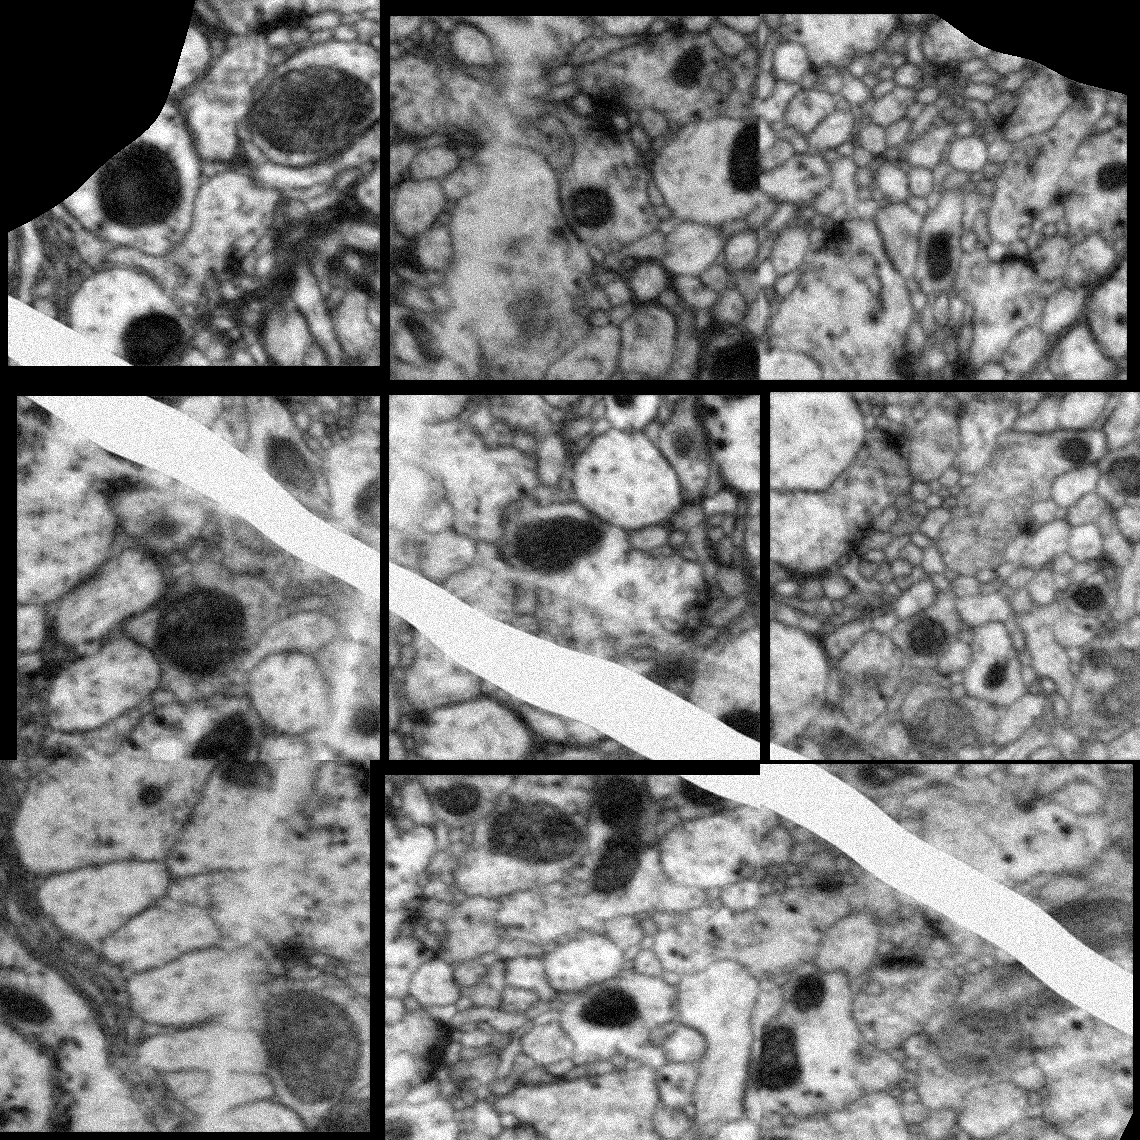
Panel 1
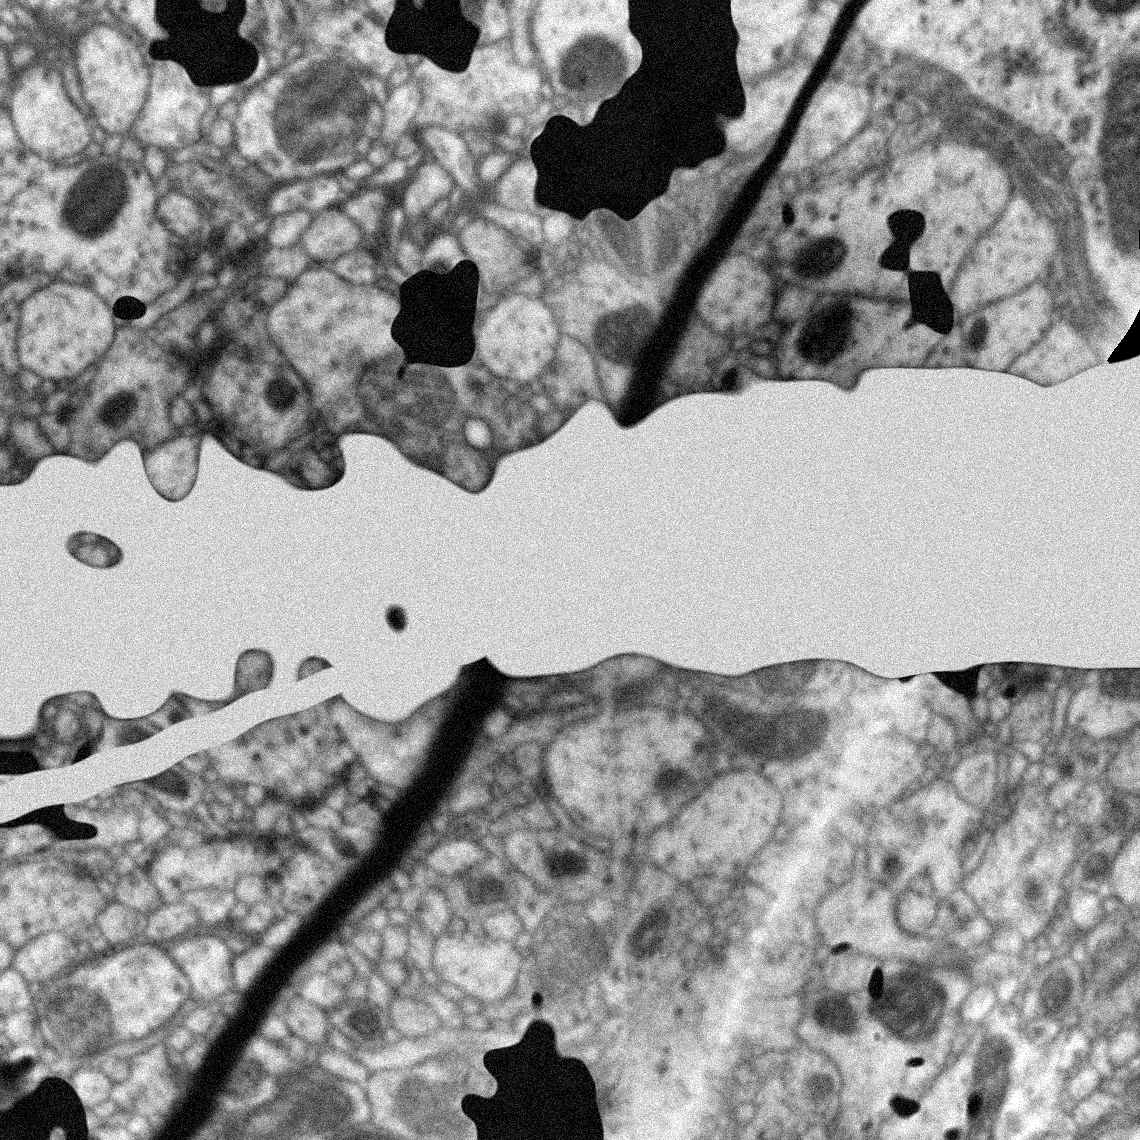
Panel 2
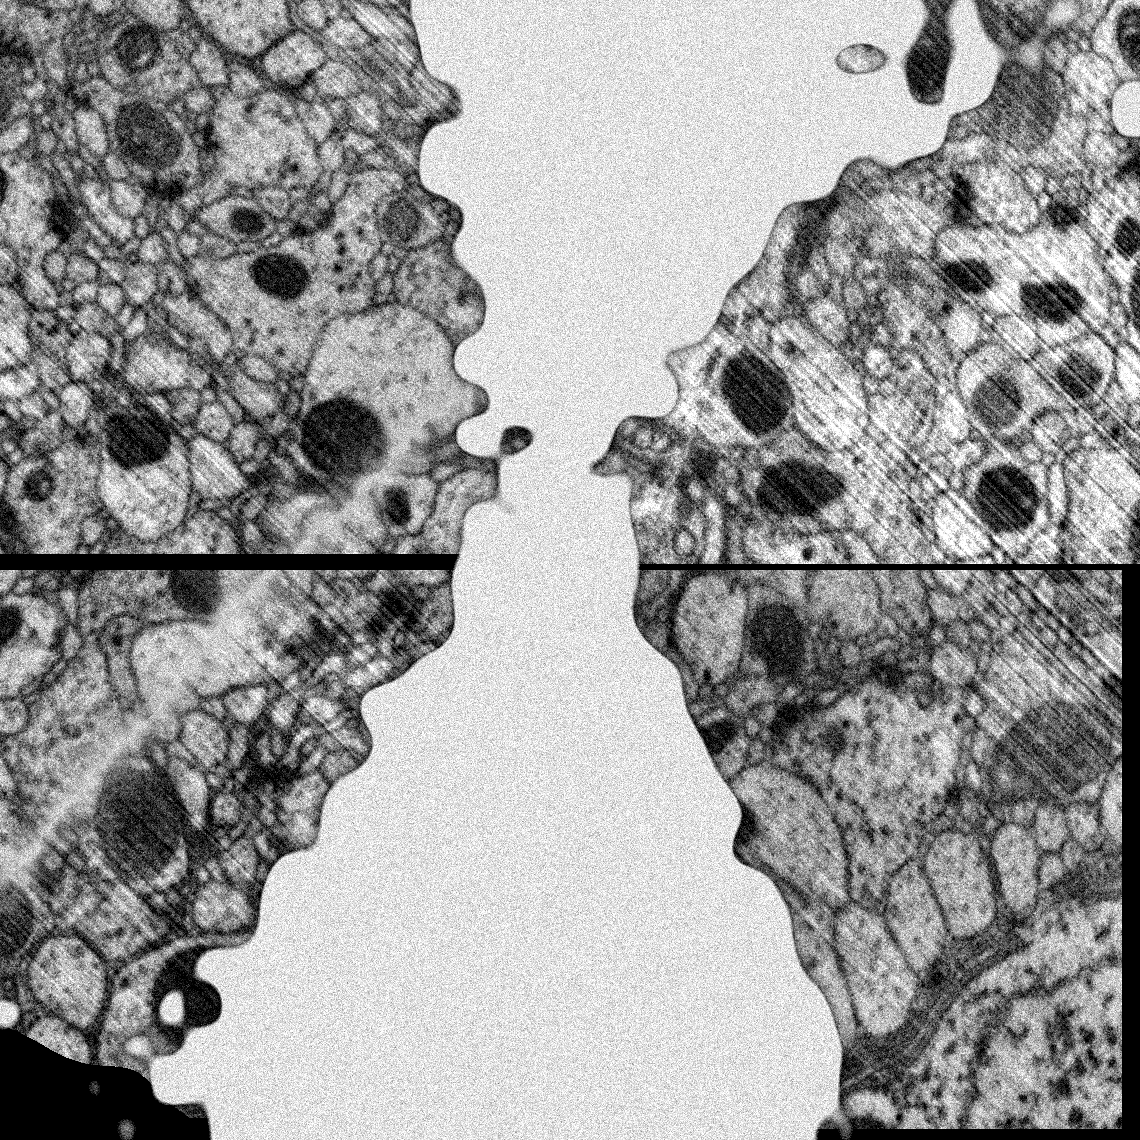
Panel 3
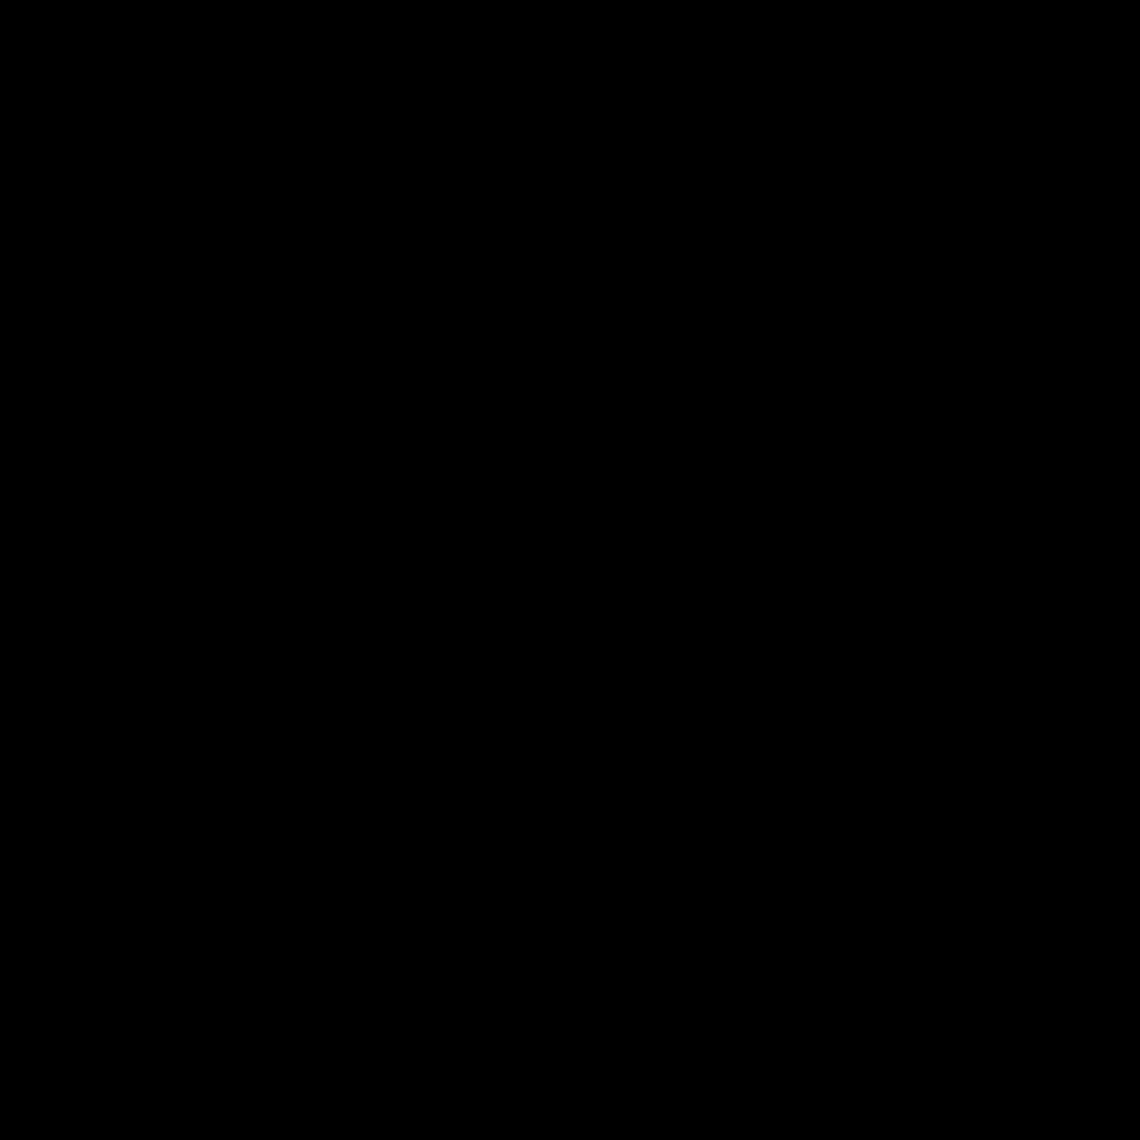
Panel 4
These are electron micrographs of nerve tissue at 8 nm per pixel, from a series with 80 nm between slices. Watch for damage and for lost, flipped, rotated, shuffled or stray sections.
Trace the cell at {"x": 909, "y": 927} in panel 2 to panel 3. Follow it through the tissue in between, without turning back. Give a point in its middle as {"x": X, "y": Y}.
{"x": 1050, "y": 432}

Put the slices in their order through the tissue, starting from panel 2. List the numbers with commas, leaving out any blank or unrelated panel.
2, 1, 3

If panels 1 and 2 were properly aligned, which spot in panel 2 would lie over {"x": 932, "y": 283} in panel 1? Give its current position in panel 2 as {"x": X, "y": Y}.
{"x": 199, "y": 790}

